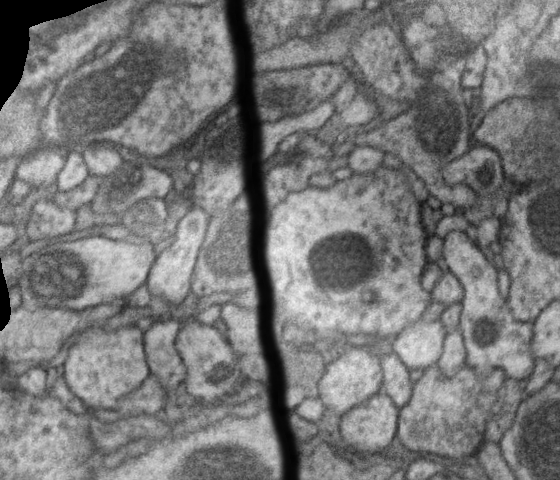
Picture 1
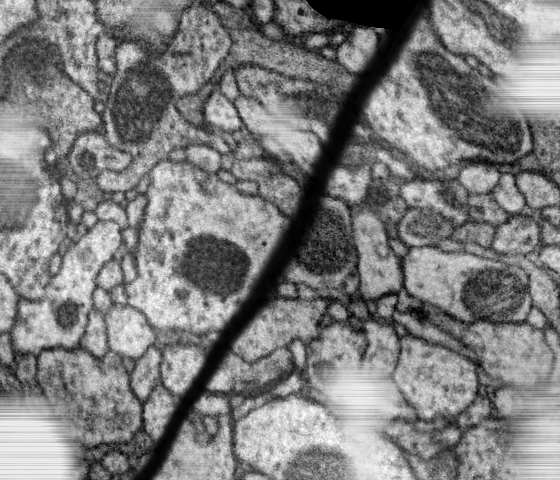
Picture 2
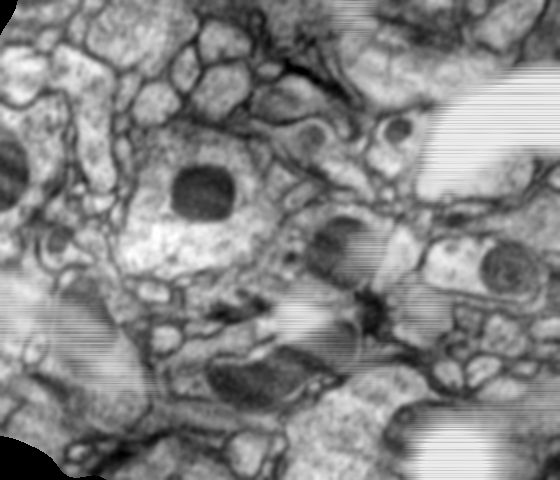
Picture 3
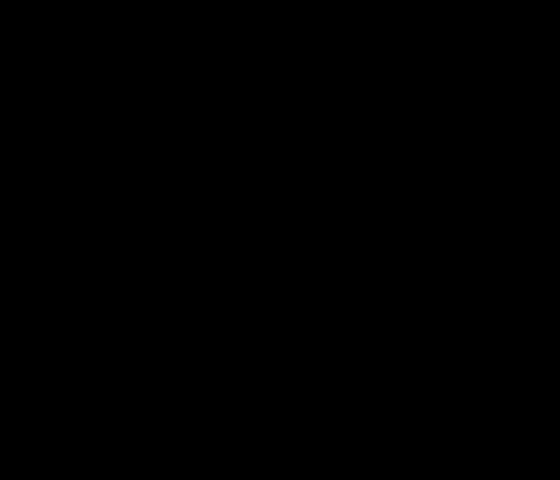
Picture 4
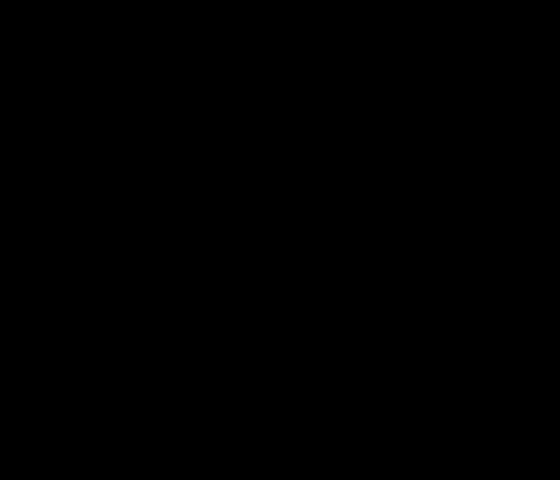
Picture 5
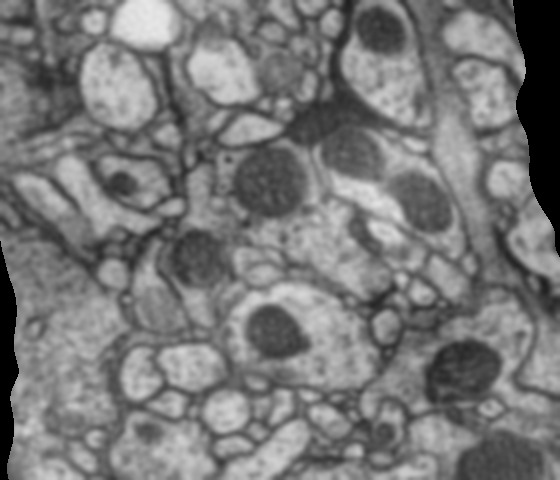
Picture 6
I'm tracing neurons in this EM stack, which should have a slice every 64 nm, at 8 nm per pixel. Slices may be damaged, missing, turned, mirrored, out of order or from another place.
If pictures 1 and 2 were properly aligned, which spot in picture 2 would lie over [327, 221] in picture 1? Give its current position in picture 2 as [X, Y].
[234, 225]

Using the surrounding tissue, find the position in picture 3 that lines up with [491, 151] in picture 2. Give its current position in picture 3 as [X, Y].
[451, 402]

